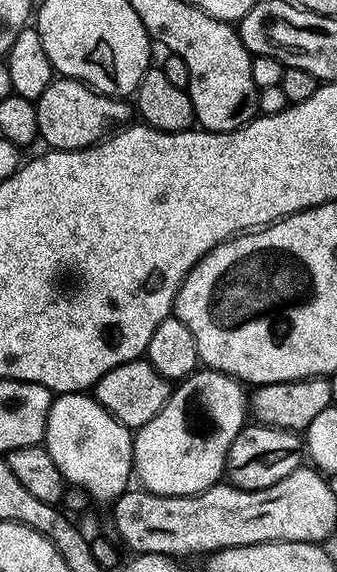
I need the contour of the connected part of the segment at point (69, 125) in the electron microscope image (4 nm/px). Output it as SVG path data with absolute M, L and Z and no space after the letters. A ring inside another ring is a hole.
M53 77L46 92L42 92L42 96L35 99L40 138L45 142L43 145L54 150L84 150L87 146L95 146L109 134L133 121L133 107L126 103L124 98L99 94L76 78Z

